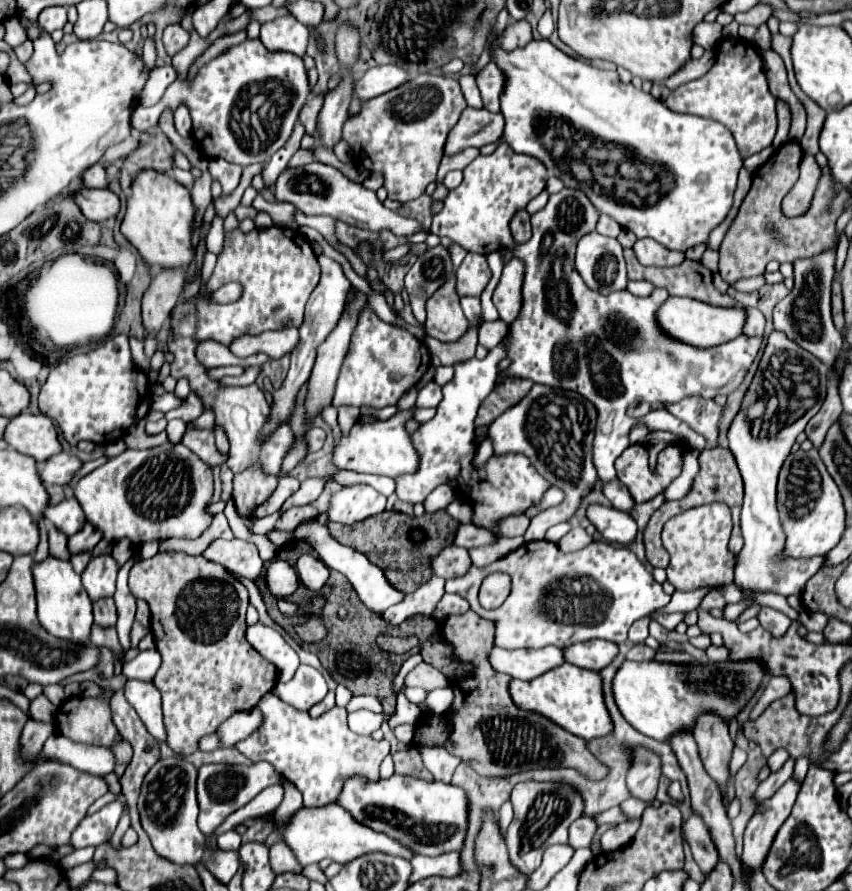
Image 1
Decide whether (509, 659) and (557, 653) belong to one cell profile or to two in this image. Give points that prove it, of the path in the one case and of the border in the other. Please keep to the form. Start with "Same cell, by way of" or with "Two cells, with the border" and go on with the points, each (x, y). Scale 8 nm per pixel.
Same cell, by way of (533, 660)

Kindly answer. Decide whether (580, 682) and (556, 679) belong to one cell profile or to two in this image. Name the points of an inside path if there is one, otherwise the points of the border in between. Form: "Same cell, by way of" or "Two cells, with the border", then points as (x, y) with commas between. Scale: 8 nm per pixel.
Same cell, by way of (560, 688)

